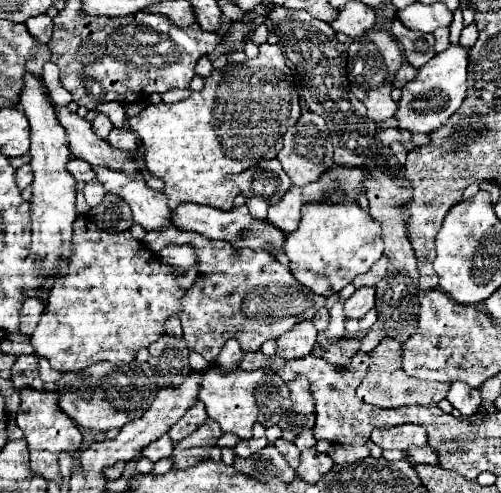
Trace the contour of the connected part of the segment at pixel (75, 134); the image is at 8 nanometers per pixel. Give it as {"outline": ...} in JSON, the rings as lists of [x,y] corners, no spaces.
{"outline":[[[54,104],[54,110],[58,116],[58,122],[66,130],[68,146],[70,146],[70,152],[74,158],[80,158],[88,164],[100,164],[100,166],[108,166],[114,170],[122,170],[128,176],[136,176],[134,162],[128,152],[116,150],[106,140],[98,138],[92,132],[90,122],[80,118],[78,114],[70,112],[66,106]]]}

